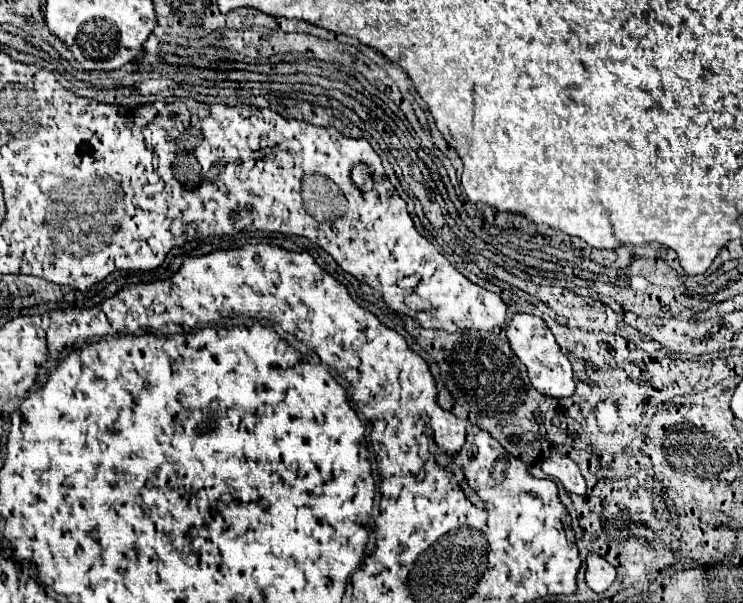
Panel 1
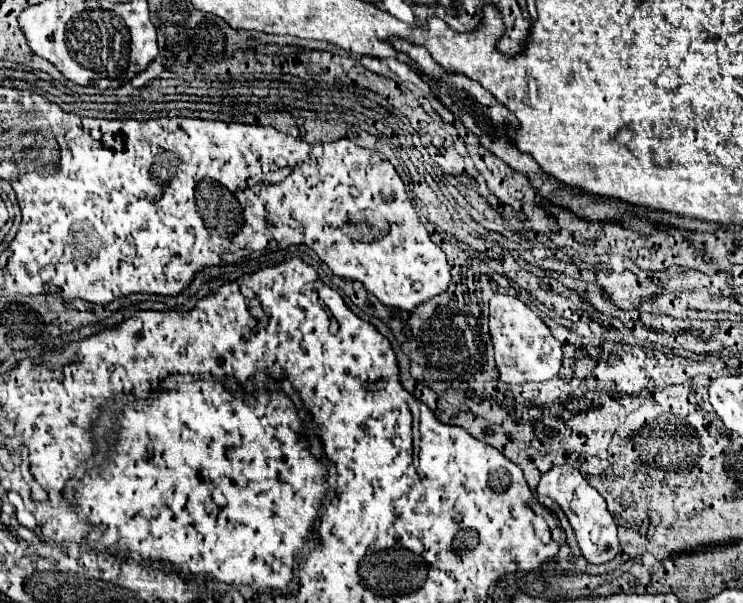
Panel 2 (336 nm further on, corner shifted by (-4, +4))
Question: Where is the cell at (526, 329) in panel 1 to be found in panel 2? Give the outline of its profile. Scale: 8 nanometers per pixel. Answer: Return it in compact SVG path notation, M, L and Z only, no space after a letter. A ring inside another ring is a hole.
M497 294L489 302L489 330L493 336L495 362L503 382L545 382L561 370L561 342L551 334L545 322L525 306L517 296Z

